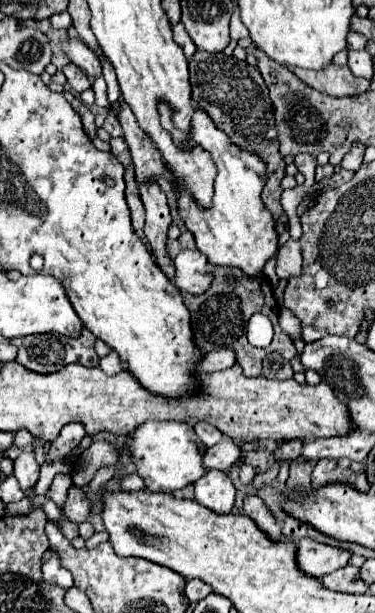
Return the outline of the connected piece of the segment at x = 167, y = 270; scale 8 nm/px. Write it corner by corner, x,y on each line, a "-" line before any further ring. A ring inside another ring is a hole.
157,182
139,186
139,194
145,206
145,238
149,240
151,252
155,256
157,266
163,270
163,274
175,282
175,268
173,268
173,260
167,254
167,230
171,226
171,212
167,206
167,198
161,192

